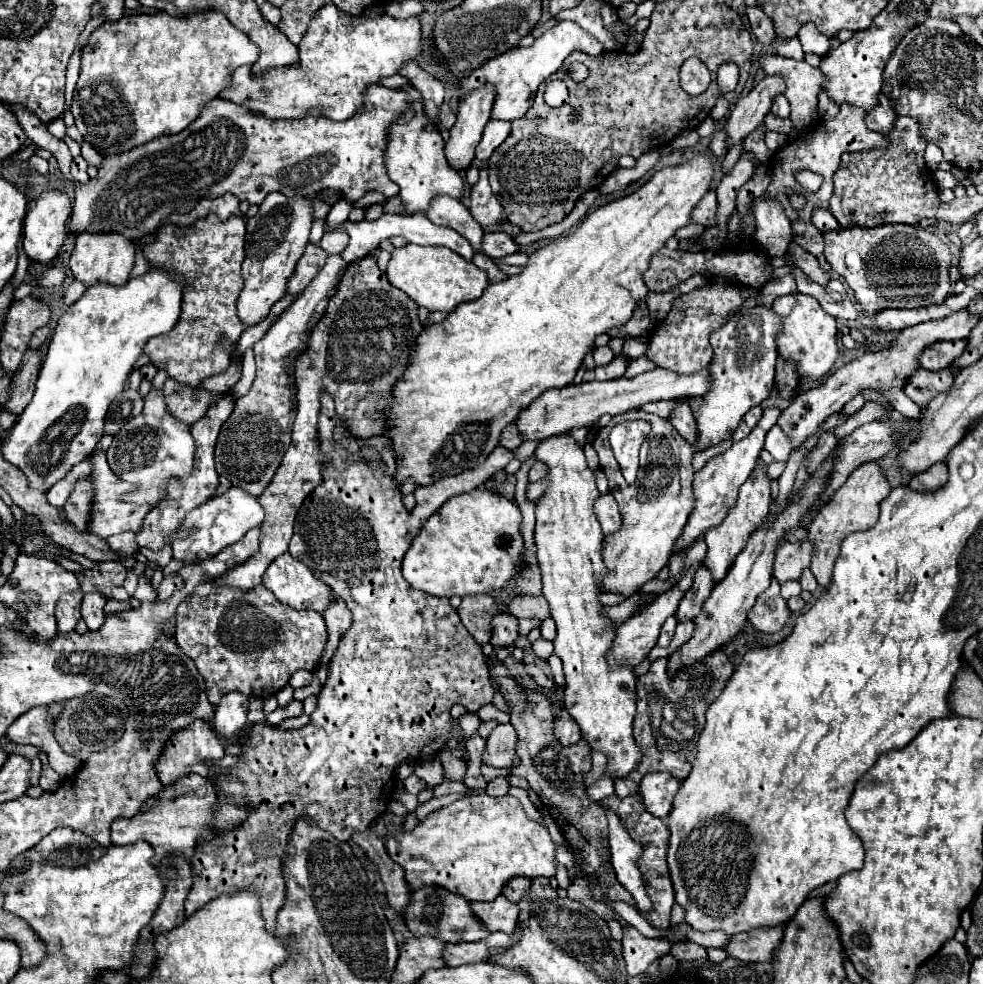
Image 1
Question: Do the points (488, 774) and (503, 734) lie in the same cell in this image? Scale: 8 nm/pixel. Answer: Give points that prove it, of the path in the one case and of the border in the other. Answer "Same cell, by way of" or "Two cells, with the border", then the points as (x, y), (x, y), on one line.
Two cells, with the border (482, 763), (485, 763), (486, 765), (490, 765), (496, 768), (508, 768), (511, 770)

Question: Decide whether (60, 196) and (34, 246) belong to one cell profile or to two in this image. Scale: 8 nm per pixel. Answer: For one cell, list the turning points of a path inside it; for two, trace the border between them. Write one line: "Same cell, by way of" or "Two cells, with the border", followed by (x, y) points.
Same cell, by way of (52, 228)

